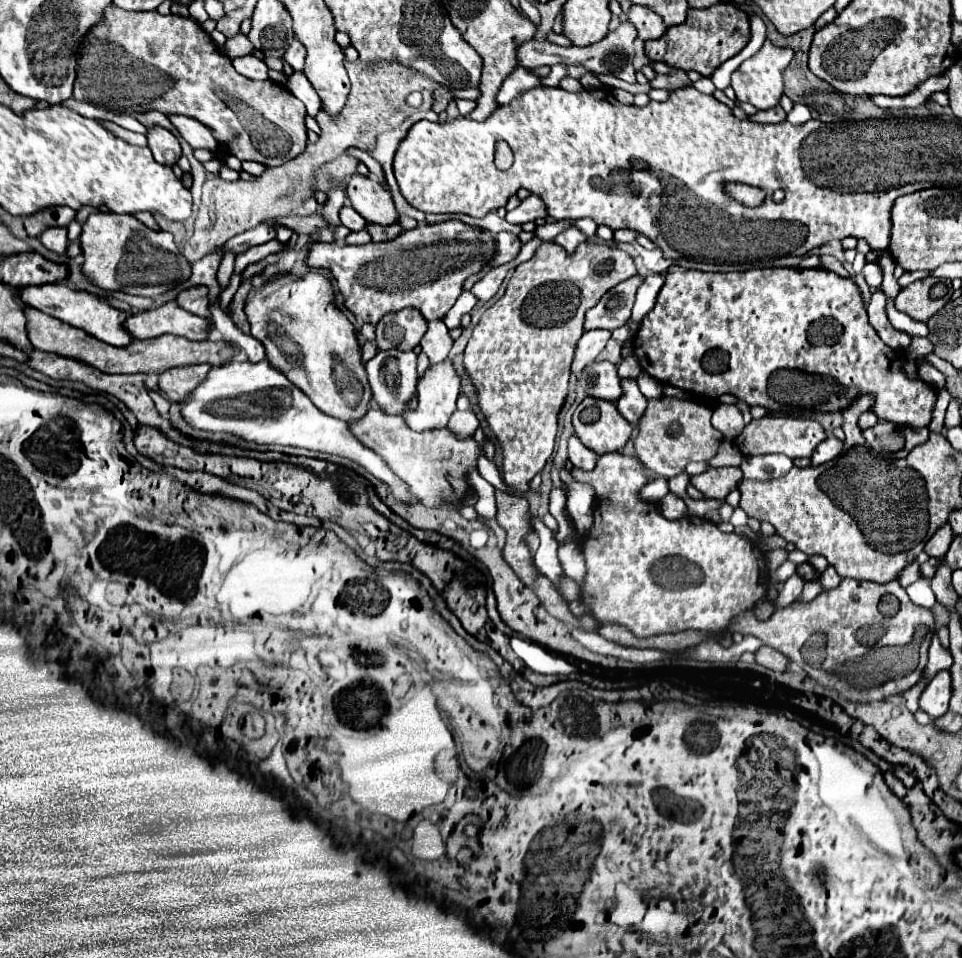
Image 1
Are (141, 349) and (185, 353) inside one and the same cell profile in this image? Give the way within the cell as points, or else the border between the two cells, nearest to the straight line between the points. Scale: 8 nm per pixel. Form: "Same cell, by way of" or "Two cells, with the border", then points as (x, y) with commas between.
Same cell, by way of (163, 352)

